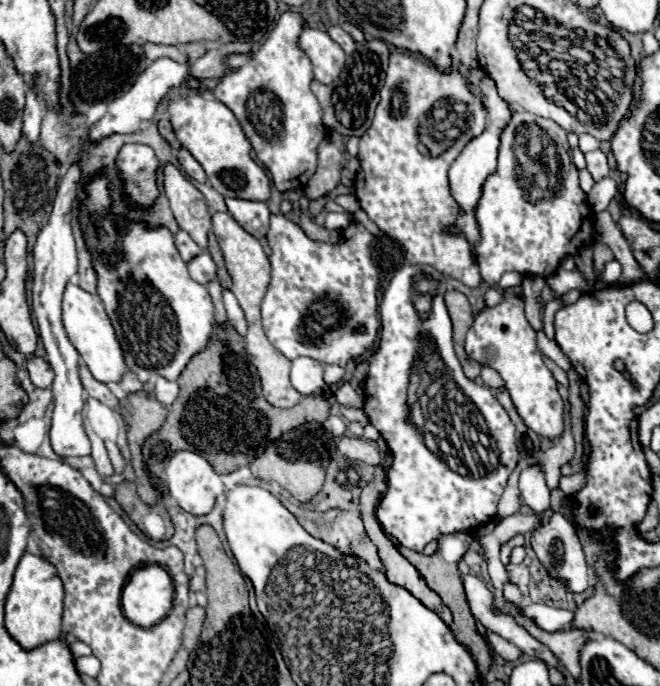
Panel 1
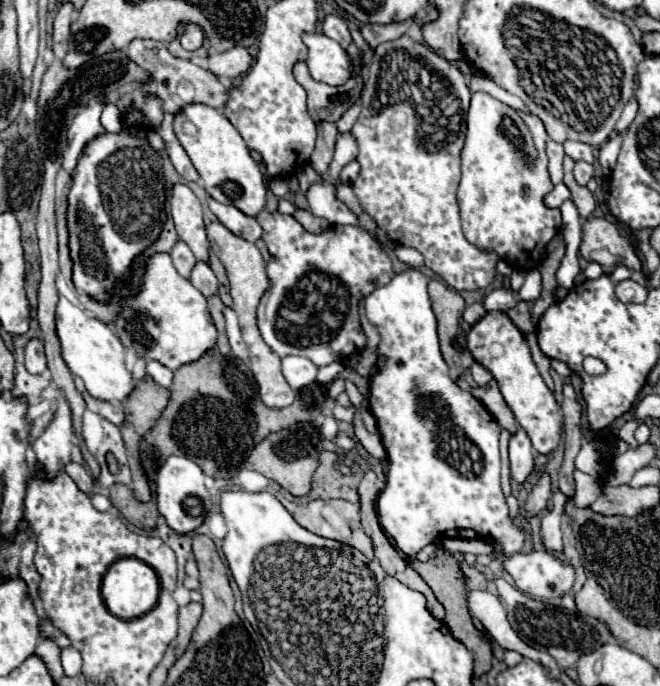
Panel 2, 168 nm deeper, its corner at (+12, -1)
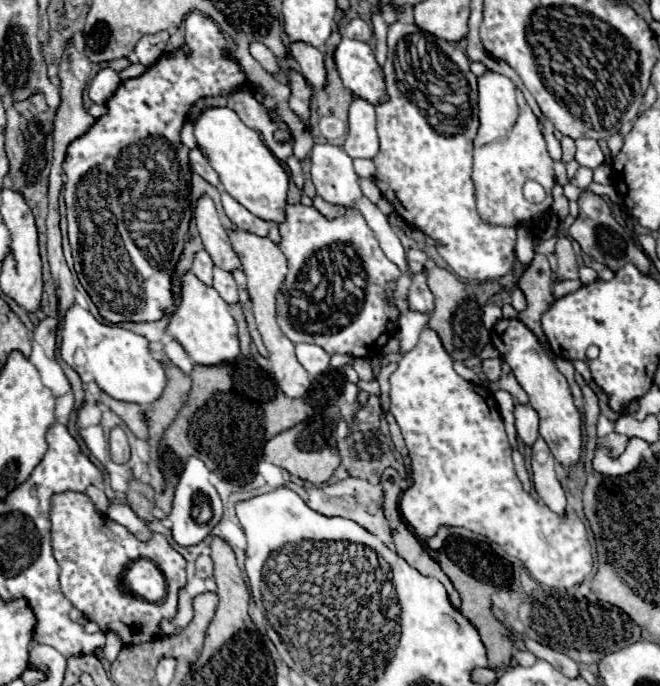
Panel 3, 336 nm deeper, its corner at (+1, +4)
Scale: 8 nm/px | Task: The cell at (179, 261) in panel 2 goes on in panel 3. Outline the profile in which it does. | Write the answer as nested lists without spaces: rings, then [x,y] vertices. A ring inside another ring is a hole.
[[[199,250],[195,254],[195,260],[193,260],[193,266],[191,266],[191,272],[201,280],[205,282],[207,286],[211,286],[211,280],[213,280],[213,260],[211,256],[205,252],[205,250]]]

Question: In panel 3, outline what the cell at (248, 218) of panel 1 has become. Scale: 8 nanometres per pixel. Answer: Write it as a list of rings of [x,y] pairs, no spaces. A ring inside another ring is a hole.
[[[221,192],[221,202],[223,202],[223,210],[225,214],[229,216],[229,220],[245,230],[245,232],[251,232],[251,234],[257,234],[257,236],[267,236],[269,234],[269,222],[253,216],[247,208],[243,208],[235,198],[231,198],[227,192]]]

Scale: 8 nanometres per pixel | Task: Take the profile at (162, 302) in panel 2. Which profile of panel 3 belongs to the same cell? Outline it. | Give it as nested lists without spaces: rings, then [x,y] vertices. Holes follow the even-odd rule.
[[[185,272],[181,278],[179,302],[173,314],[169,316],[165,334],[177,340],[195,364],[211,366],[211,364],[231,362],[237,356],[241,356],[237,340],[237,324],[229,312],[229,304],[217,294],[213,286],[203,284],[193,272]]]

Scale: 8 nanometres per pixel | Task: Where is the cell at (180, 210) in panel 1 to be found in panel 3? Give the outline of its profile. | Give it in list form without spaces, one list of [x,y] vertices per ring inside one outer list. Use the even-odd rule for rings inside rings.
[[[207,194],[199,196],[195,210],[193,210],[193,218],[195,218],[197,230],[201,234],[203,246],[209,252],[209,256],[213,258],[215,266],[229,270],[229,272],[235,268],[241,268],[241,262],[239,262],[237,254],[233,252],[231,242],[227,238],[227,230],[221,226],[215,204]]]

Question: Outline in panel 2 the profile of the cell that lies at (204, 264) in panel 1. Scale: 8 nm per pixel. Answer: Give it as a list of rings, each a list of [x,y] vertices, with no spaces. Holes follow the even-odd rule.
[[[202,261],[196,263],[192,277],[190,277],[190,283],[194,287],[198,287],[204,297],[212,297],[212,295],[218,293],[218,279],[212,273],[212,269],[208,267],[208,263],[202,263]]]

